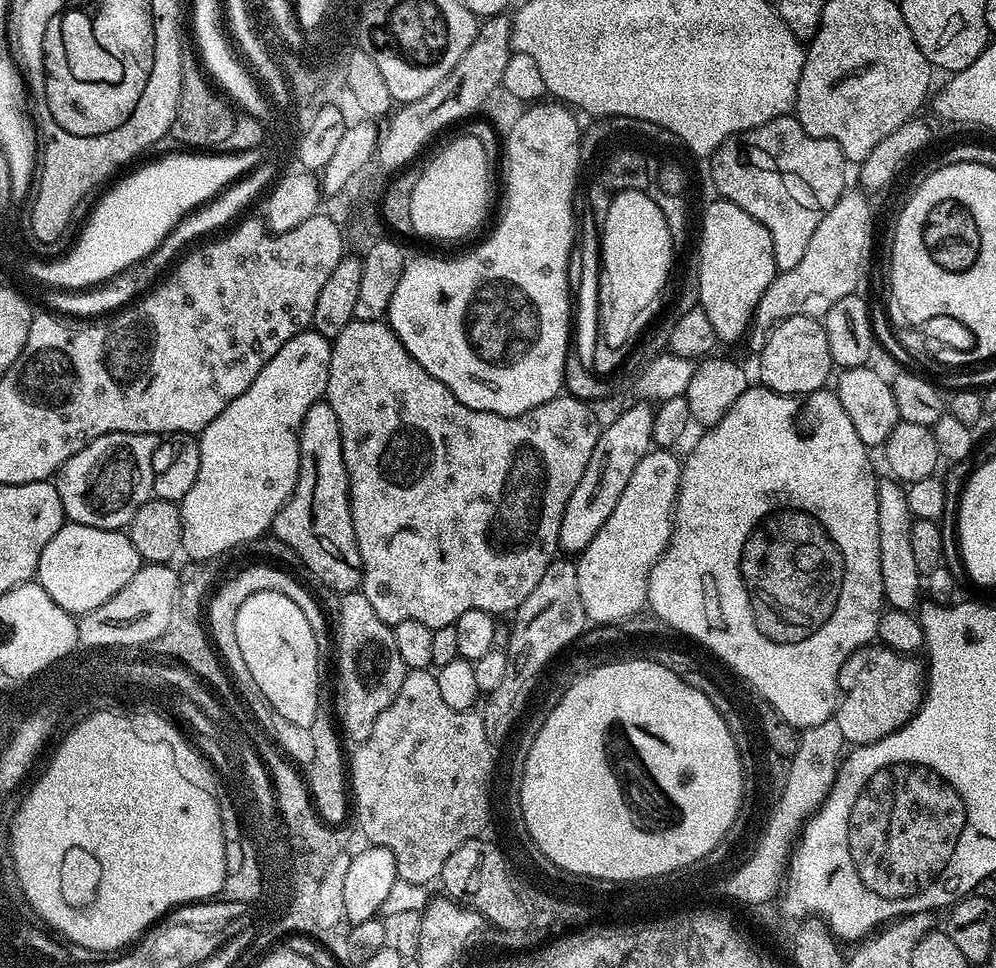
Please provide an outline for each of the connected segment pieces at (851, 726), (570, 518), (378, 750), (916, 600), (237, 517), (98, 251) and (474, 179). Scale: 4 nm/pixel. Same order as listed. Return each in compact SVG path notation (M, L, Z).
M876 646L860 668L848 693L839 697L834 713L842 738L852 746L873 744L897 730L920 709L926 691L926 668L908 654Z
M636 402L633 408L626 409L613 424L605 423L601 427L594 454L590 454L590 462L586 462L586 474L582 474L582 482L574 486L574 494L570 494L570 502L566 502L566 514L562 514L560 548L568 551L565 553L584 552L586 546L590 546L594 534L602 530L606 518L614 514L614 506L618 506L618 498L622 498L622 490L626 490L630 474L634 474L634 466L638 466L638 462L642 462L644 455L653 447L655 418L651 403Z
M413 668L405 671L404 681L402 686L398 686L398 694L394 698L394 702L390 702L390 706L386 706L386 710L382 710L382 714L378 716L378 722L374 724L370 738L366 742L355 745L354 751L356 753L350 756L350 796L354 801L354 819L359 835L369 845L385 848L390 850L390 854L394 854L394 866L399 879L425 886L431 885L431 880L439 881L442 866L446 866L446 858L450 858L450 854L454 854L454 850L458 850L458 846L476 838L477 829L485 823L484 818L487 811L485 789L488 787L488 777L494 773L494 762L492 764L494 745L486 738L483 715L476 710L471 712L453 710L442 698L442 693L438 691L435 671L427 668Z
M881 479L878 490L878 554L882 570L882 590L888 608L912 612L922 600L922 574L914 563L914 545L910 542L913 517L906 506L906 491L895 479Z
M315 330L299 332L282 346L282 350L278 350L278 354L274 354L274 358L270 358L270 362L266 362L266 366L262 366L258 378L254 378L254 382L250 382L250 386L246 386L246 390L242 390L242 394L238 394L238 398L234 398L234 402L230 402L230 406L226 406L226 410L222 410L222 414L199 433L198 479L194 486L190 486L190 494L179 501L183 551L189 552L193 561L215 561L215 556L239 544L248 544L271 529L274 518L292 496L300 477L302 422L310 406L325 399L331 353L331 343L322 334Z
M188 150L181 153L181 156L164 156L161 160L130 173L125 180L117 179L117 184L97 202L88 225L81 230L80 237L76 240L76 245L61 260L56 260L53 264L34 261L28 268L29 274L44 284L52 284L48 286L56 290L88 290L93 286L99 286L111 276L119 274L126 266L149 256L185 216L209 203L261 163L259 151L219 154L220 156L193 154Z
M460 136L450 141L419 173L418 186L414 186L410 201L410 222L415 235L428 240L460 240L483 222L488 212L488 195L492 192L492 172L488 169L488 152L478 137Z

